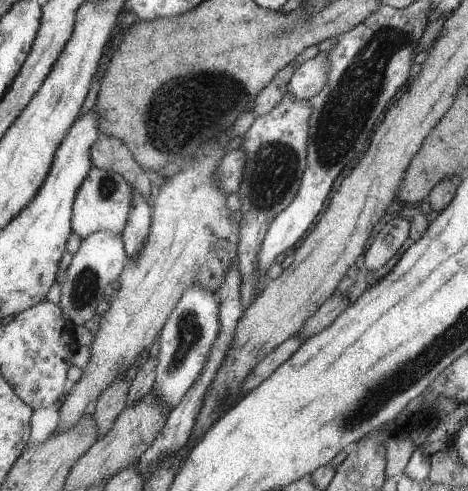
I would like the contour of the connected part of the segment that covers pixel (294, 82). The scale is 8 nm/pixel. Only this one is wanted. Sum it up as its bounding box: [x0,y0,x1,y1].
[287,52,328,99]

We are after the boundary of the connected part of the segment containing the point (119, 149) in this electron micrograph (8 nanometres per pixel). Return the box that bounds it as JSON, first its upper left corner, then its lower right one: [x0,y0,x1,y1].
[90,135,156,208]

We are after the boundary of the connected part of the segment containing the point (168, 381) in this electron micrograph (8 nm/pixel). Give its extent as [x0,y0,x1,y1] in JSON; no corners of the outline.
[154,284,220,410]

